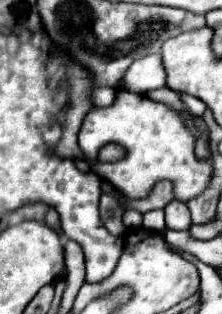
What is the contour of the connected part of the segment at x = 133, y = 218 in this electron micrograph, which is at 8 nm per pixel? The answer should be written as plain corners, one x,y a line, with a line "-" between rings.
125,210
123,212
123,224
127,230
135,230
141,226
141,212
135,212
135,210

